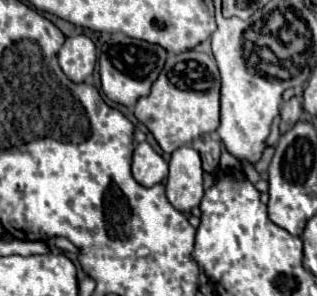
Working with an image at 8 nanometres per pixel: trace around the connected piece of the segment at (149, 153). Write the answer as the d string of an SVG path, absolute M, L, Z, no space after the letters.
M144 141L134 147L132 175L142 187L152 187L168 177L168 163Z

